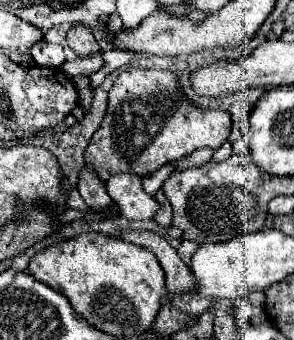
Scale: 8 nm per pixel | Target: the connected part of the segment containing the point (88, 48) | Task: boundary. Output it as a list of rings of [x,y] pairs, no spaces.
[[[76,23],[70,31],[68,31],[68,47],[80,57],[80,59],[86,59],[90,55],[96,55],[100,53],[100,45],[96,43],[94,35],[90,29],[86,29],[84,25]]]

